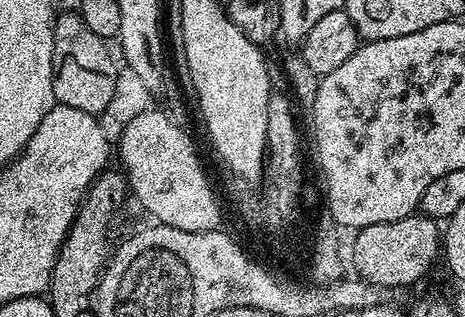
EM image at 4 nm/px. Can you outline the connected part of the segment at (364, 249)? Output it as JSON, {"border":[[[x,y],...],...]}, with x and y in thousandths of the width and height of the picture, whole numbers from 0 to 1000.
{"border":[[[895,672],[862,685],[862,697],[828,697],[819,710],[794,710],[761,732],[763,782],[753,782],[751,817],[763,826],[761,864],[787,893],[813,905],[884,905],[927,855],[927,839],[948,804],[948,716],[920,678]]]}

